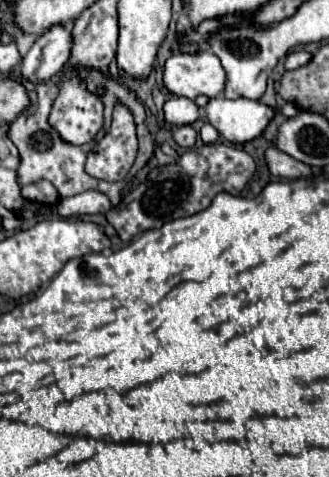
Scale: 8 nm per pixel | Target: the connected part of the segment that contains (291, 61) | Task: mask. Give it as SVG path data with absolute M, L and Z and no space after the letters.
M292 51L292 53L288 53L284 67L288 71L290 69L298 69L298 67L306 65L306 61L310 61L310 57L312 57L312 53L308 53L308 51Z

